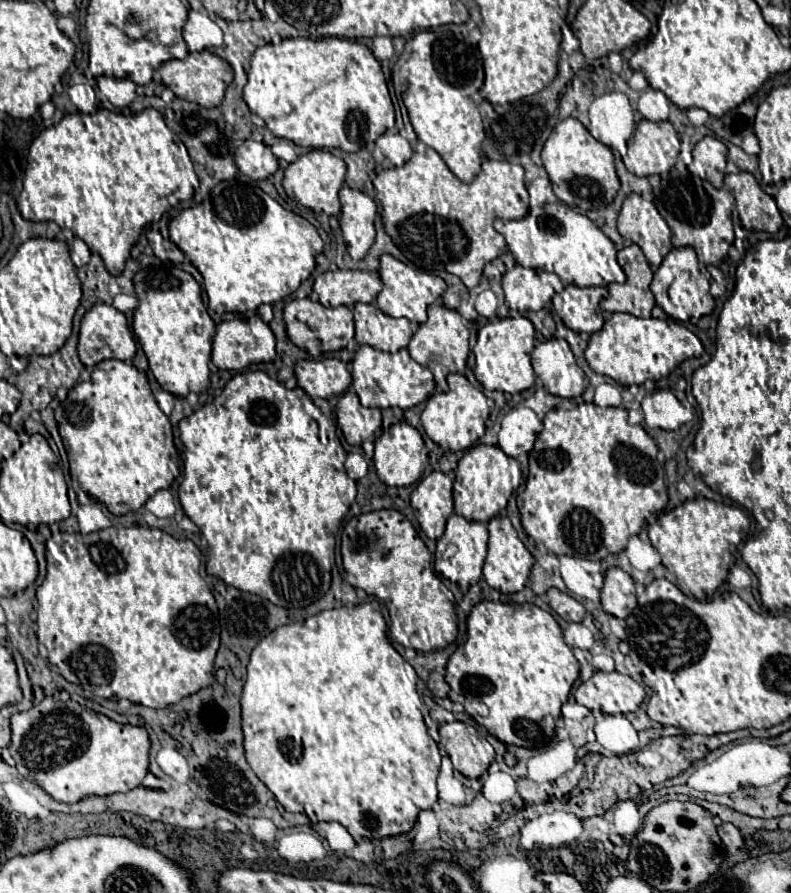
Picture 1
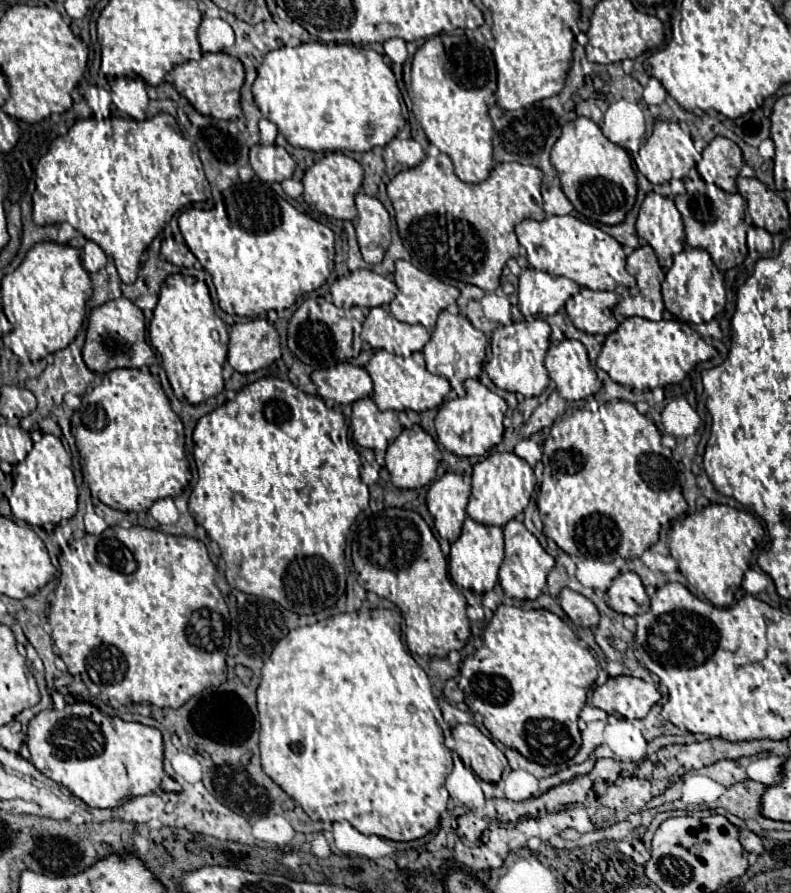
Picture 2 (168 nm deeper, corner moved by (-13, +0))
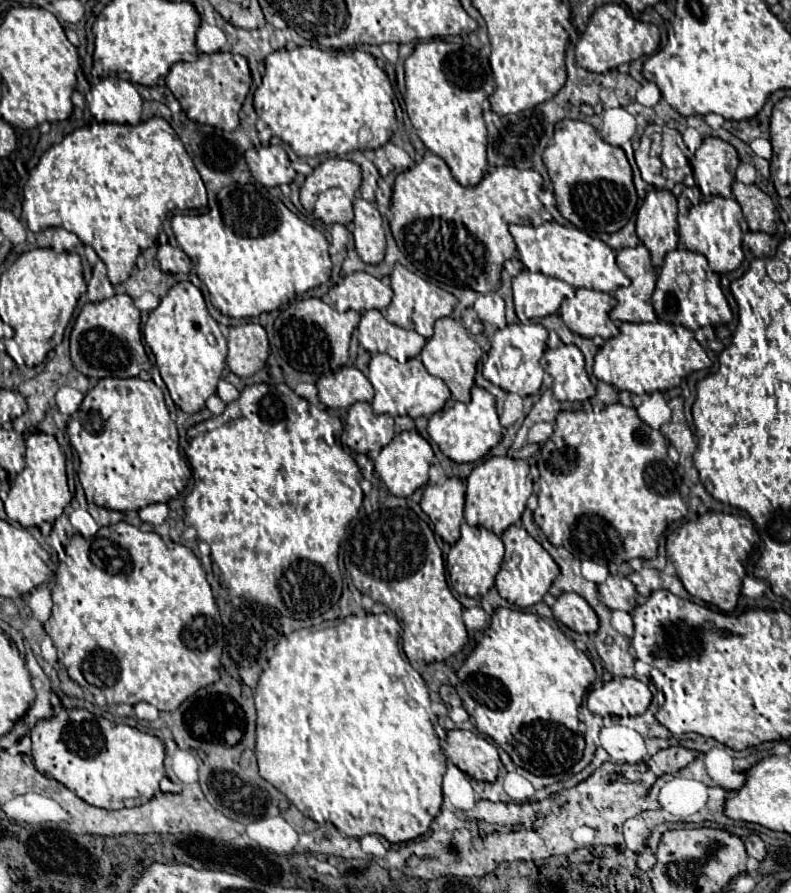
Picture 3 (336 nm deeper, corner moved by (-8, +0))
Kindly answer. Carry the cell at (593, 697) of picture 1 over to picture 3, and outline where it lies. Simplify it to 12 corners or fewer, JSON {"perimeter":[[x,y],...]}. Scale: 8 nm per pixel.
{"perimeter":[[615,677],[588,693],[599,715],[643,715],[651,691]]}

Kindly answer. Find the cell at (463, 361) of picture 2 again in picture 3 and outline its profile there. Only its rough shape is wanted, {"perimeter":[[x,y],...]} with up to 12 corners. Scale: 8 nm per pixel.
{"perimeter":[[451,317],[435,321],[419,357],[467,403],[483,351]]}

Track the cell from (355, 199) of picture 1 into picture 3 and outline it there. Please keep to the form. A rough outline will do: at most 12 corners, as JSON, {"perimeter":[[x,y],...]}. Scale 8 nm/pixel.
{"perimeter":[[353,201],[353,238],[365,263],[385,255],[383,219],[373,203]]}

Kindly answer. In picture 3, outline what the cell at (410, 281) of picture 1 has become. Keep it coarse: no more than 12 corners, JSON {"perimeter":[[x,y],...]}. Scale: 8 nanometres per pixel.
{"perimeter":[[403,265],[385,319],[425,339],[457,299]]}

